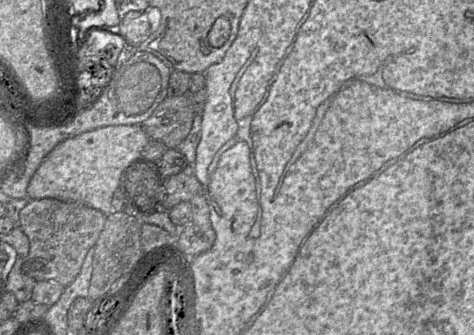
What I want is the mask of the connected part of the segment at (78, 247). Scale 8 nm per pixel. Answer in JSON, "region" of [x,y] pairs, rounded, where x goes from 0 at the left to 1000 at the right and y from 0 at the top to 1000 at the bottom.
{"region":[[[114,591],[63,594],[44,627],[38,666],[63,725],[49,809],[76,839],[120,839],[143,854],[167,818],[184,752],[198,740],[224,648],[213,630],[173,606]]]}

